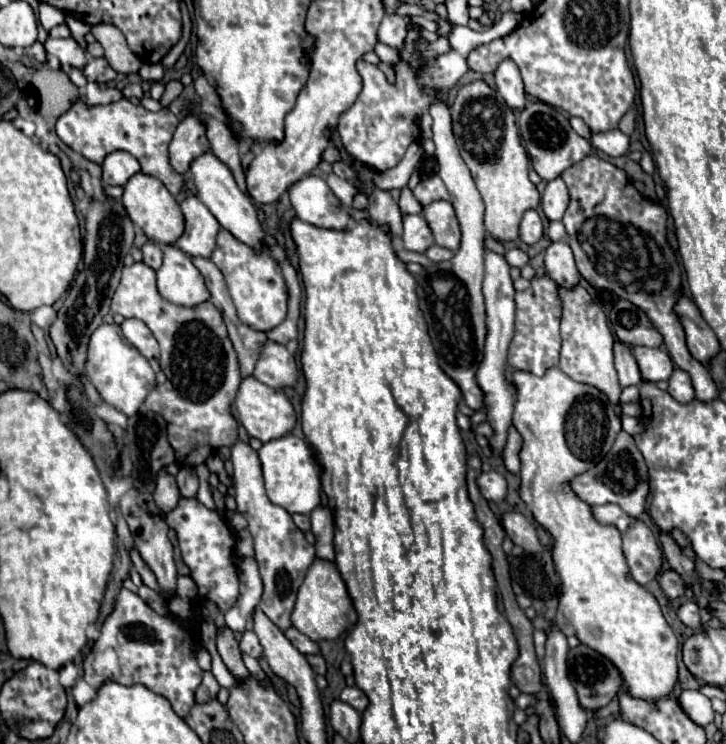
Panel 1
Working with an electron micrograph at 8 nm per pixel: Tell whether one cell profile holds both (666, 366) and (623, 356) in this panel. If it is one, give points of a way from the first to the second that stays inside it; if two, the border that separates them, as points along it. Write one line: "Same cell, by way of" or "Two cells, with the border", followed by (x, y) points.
Two cells, with the border (632, 348), (632, 353), (634, 354), (636, 361), (638, 362), (638, 367), (643, 380)

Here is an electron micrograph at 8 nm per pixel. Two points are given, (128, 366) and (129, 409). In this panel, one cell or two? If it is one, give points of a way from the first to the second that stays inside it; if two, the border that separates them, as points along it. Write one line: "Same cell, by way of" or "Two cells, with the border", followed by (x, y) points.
Same cell, by way of (130, 387)

